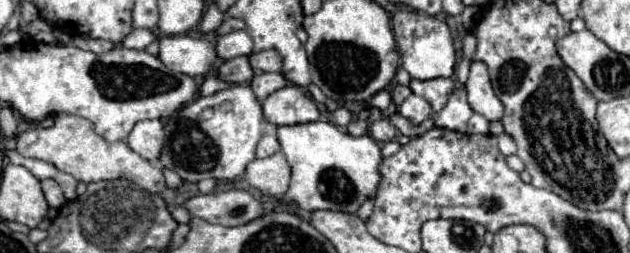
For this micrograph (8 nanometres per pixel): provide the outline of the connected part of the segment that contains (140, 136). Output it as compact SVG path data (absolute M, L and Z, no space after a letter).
M141 121L127 137L127 145L147 161L157 161L165 143L161 121Z

